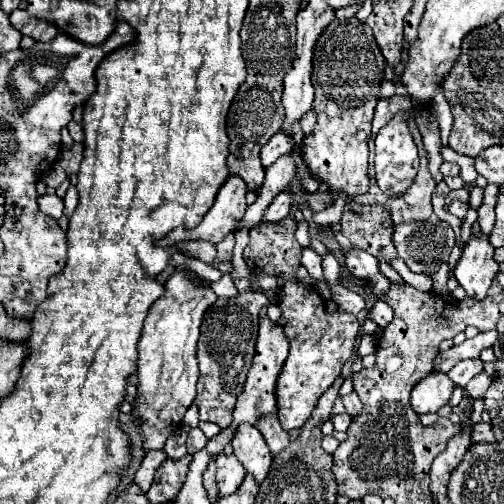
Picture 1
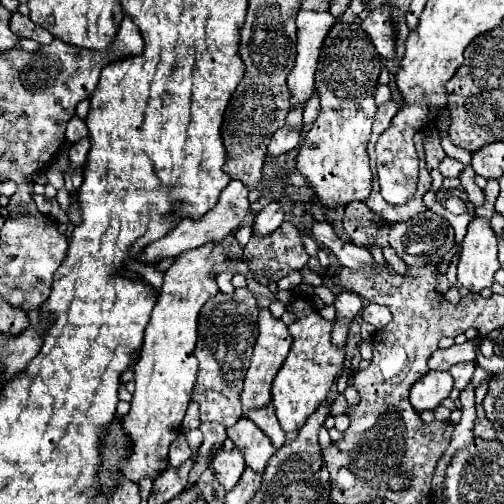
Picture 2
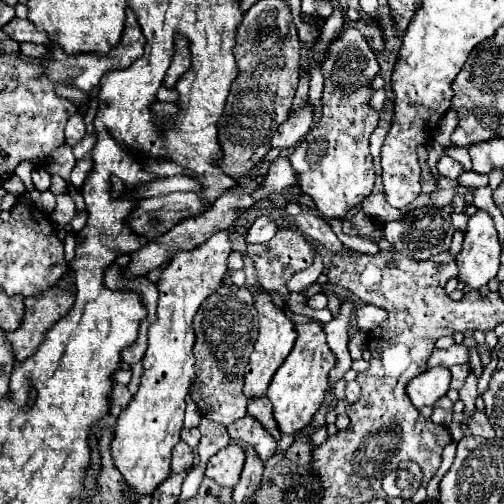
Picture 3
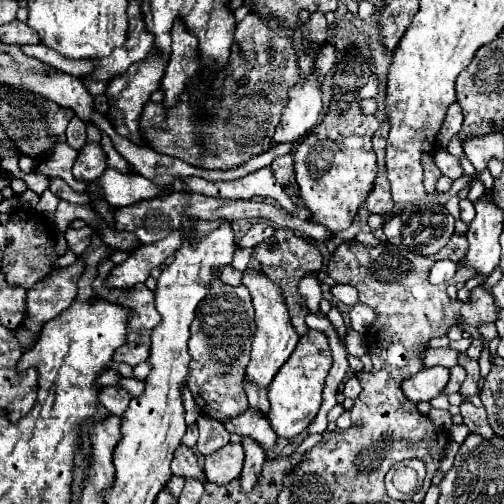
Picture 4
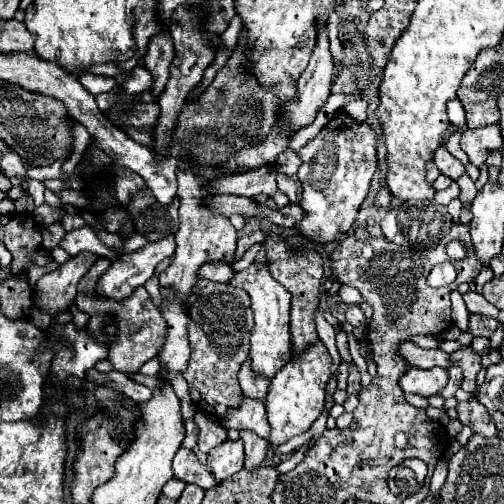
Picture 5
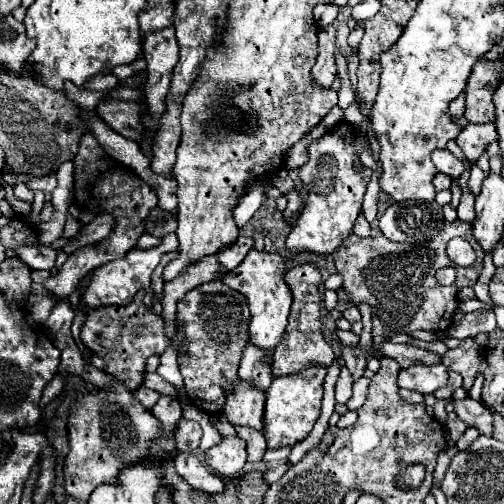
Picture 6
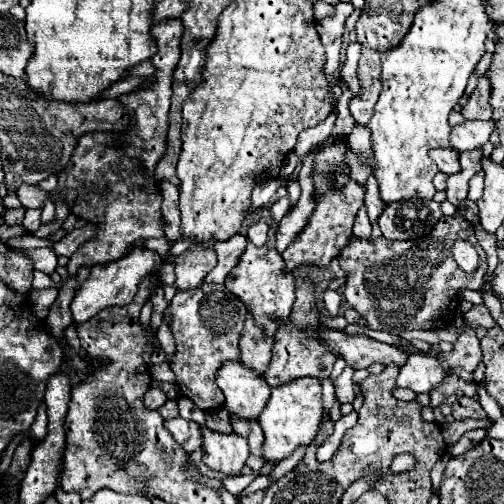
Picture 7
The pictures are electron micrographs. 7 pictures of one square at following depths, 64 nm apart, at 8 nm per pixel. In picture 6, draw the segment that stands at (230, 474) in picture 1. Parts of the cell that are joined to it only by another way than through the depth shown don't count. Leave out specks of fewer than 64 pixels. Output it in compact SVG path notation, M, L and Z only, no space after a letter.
M226 436L220 444L206 450L206 464L228 480L236 476L246 464L246 444L238 436Z

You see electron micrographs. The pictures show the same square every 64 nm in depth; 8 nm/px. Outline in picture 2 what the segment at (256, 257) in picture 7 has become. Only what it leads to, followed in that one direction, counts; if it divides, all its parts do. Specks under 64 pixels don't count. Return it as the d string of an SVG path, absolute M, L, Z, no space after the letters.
M260 308L260 320L258 320L258 330L260 336L254 344L254 354L252 354L252 364L246 370L244 376L244 392L242 392L242 406L244 406L244 416L250 408L262 408L266 404L270 404L270 388L272 388L272 380L276 376L276 372L280 370L282 362L286 360L288 352L290 352L290 344L292 344L292 336L288 332L288 326L280 320L274 318L270 308Z

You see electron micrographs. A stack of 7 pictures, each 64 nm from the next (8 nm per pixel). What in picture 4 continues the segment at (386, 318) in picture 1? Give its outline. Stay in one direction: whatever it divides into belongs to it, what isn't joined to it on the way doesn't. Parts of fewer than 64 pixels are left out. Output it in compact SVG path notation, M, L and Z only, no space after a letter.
M358 302L358 304L352 306L352 310L350 310L350 326L352 326L356 332L360 332L360 334L364 334L364 332L372 326L374 318L376 318L374 310L372 310L370 306L366 306L366 304L360 304L360 302Z

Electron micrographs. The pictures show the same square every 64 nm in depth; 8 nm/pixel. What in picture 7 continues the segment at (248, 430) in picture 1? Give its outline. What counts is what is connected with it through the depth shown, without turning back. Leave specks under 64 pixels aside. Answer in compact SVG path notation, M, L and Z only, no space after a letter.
M226 360L220 366L216 384L226 396L228 412L242 418L258 418L270 396L270 386L262 376L256 376L238 360Z

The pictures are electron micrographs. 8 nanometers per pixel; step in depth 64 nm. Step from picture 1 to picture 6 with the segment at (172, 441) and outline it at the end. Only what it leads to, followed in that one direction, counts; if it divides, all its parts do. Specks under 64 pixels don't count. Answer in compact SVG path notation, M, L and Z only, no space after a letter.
M180 454L176 458L176 472L194 488L202 490L202 492L212 492L212 494L220 494L224 492L226 484L224 480L220 480L218 476L210 474L206 470L206 466L194 456L194 454Z

